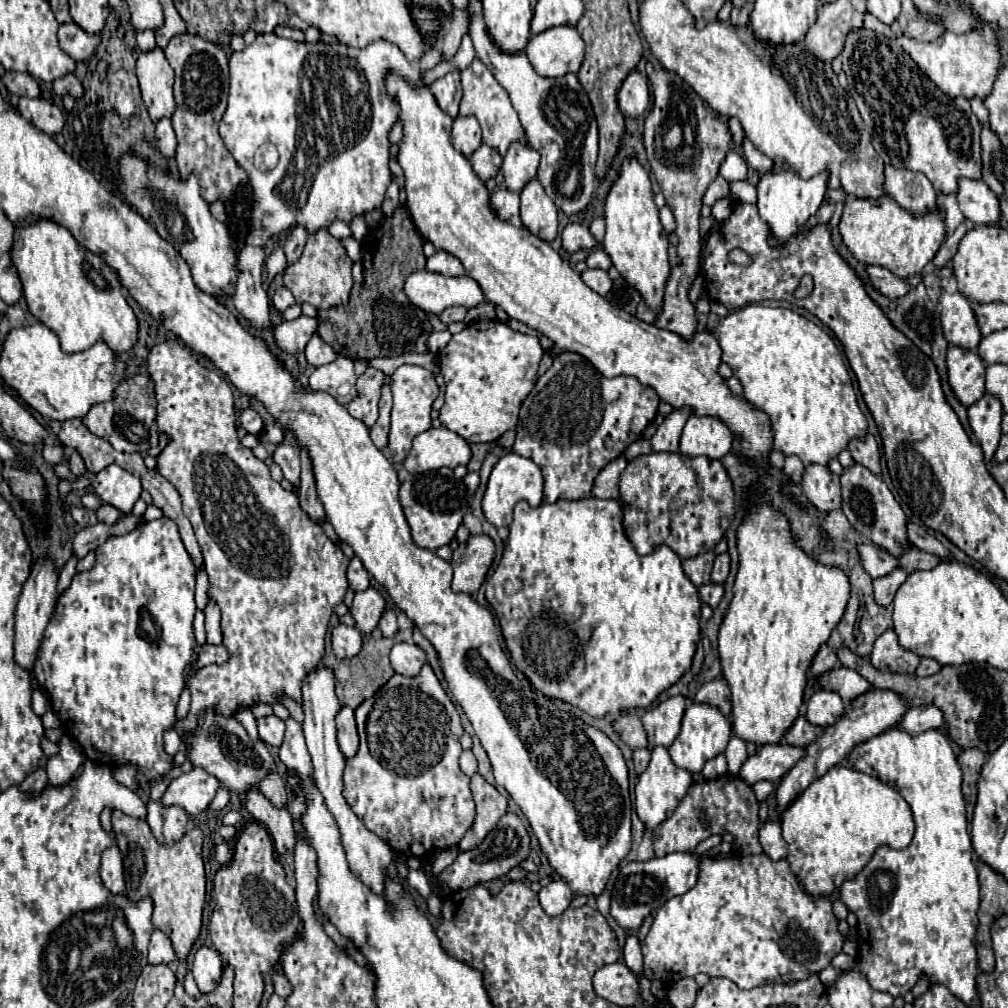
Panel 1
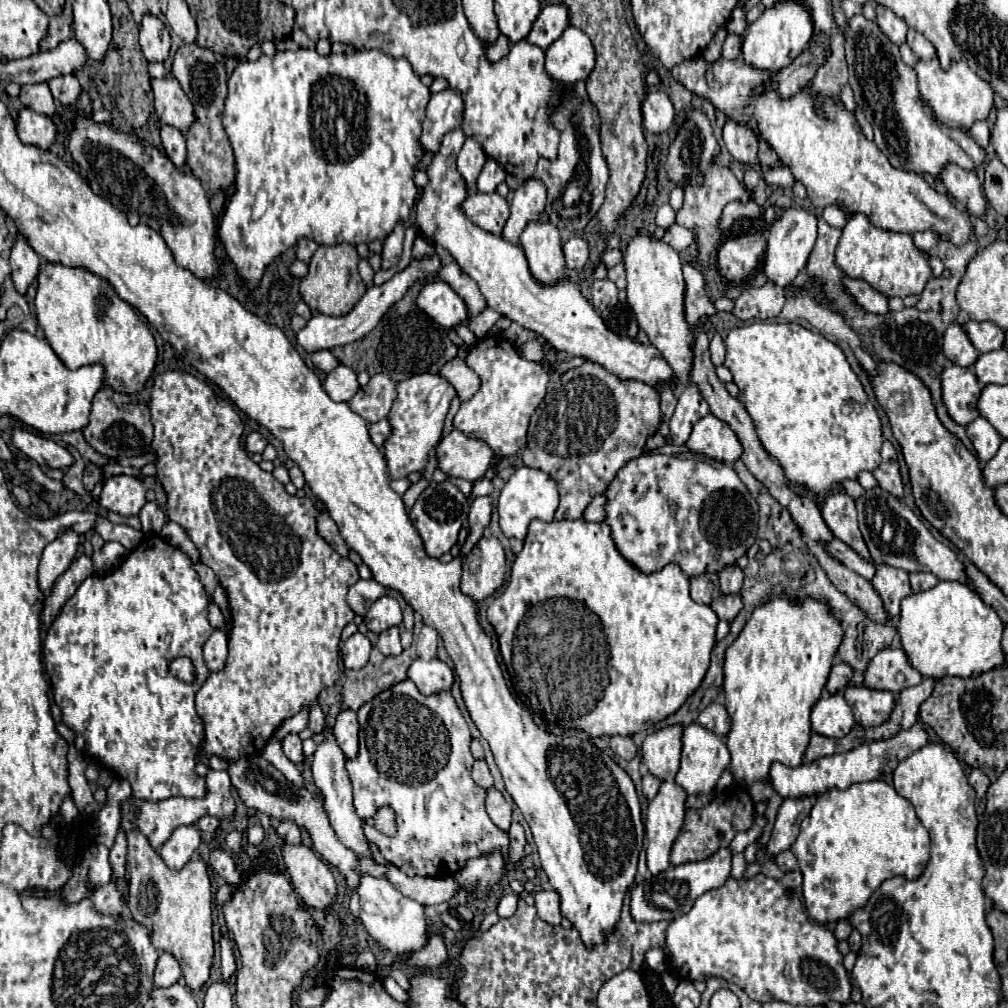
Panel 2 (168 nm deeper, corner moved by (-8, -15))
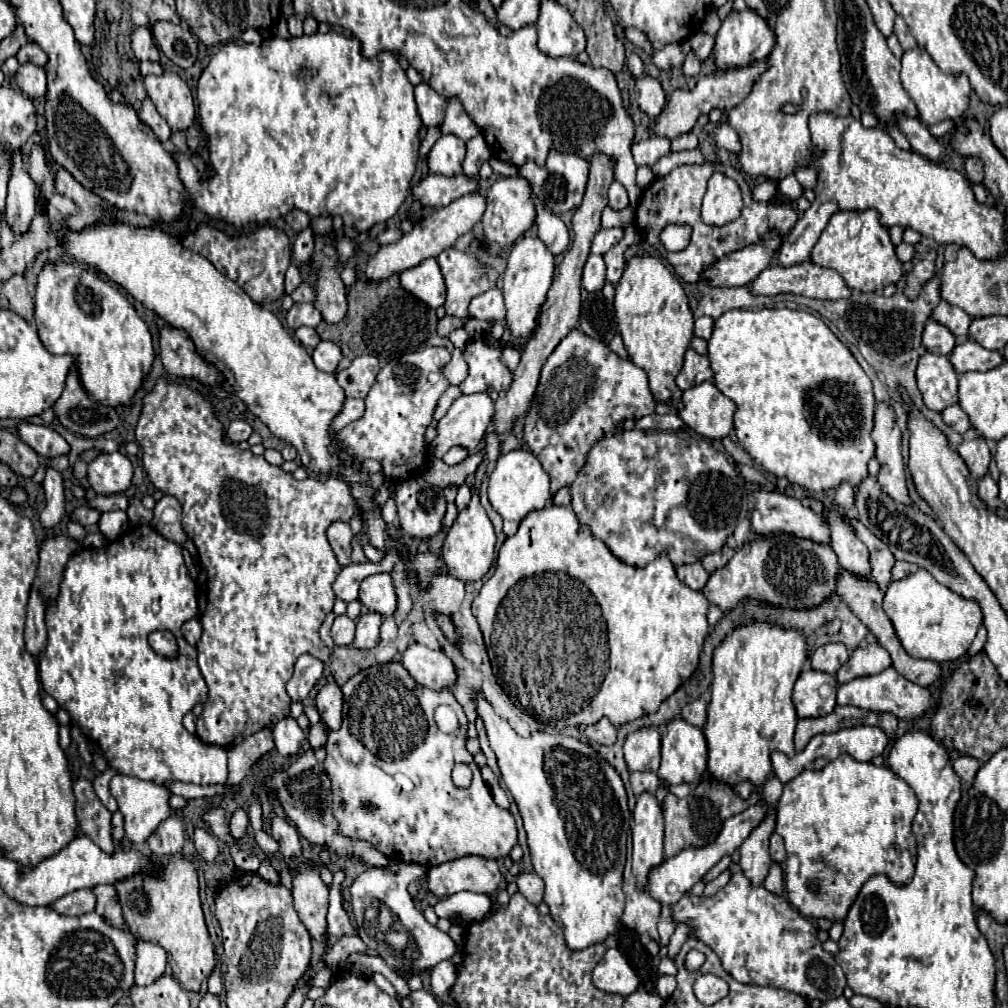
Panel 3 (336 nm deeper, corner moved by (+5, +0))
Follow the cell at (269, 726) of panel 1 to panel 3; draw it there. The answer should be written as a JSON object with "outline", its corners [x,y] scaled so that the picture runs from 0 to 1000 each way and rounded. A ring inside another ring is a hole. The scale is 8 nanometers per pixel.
{"outline":[[[290,711],[276,715],[270,725],[272,725],[274,743],[276,743],[278,749],[292,749],[292,747],[296,747],[298,739],[302,739],[302,735],[304,735],[302,725],[296,721],[294,713],[290,713]]]}

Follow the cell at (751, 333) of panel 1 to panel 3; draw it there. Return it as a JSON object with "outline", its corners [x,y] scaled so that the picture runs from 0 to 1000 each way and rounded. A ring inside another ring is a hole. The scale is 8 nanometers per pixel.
{"outline":[[[788,307],[720,309],[708,320],[700,354],[708,368],[708,382],[732,402],[728,412],[728,432],[732,439],[758,467],[780,473],[784,479],[808,489],[829,485],[837,477],[849,483],[861,473],[861,457],[869,447],[863,434],[867,426],[865,378],[843,346],[813,314]]]}

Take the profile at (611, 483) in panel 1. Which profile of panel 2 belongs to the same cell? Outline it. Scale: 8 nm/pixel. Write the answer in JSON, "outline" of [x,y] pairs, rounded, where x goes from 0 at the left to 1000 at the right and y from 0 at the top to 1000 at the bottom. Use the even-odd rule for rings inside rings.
{"outline":[[[592,490],[592,492],[588,494],[588,498],[582,502],[578,514],[586,516],[586,518],[598,518],[598,516],[602,514],[600,498],[602,498],[602,492],[600,492],[600,490]]]}

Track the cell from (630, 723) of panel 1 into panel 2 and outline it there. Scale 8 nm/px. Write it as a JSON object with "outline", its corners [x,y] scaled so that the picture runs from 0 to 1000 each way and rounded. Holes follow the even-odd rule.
{"outline":[[[608,730],[606,736],[604,736],[604,740],[606,740],[606,744],[608,744],[610,748],[614,748],[616,752],[626,754],[628,750],[632,750],[632,740],[630,740],[630,736],[626,734],[626,730]]]}

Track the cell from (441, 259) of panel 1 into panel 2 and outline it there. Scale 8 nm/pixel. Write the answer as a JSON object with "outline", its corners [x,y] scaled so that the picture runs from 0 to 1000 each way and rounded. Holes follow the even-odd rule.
{"outline":[[[447,258],[443,264],[438,266],[438,270],[434,270],[434,276],[438,276],[439,280],[443,280],[463,302],[463,308],[465,308],[465,315],[473,313],[481,304],[481,296],[477,294],[475,290],[475,284],[469,276],[465,276],[451,258]]]}

